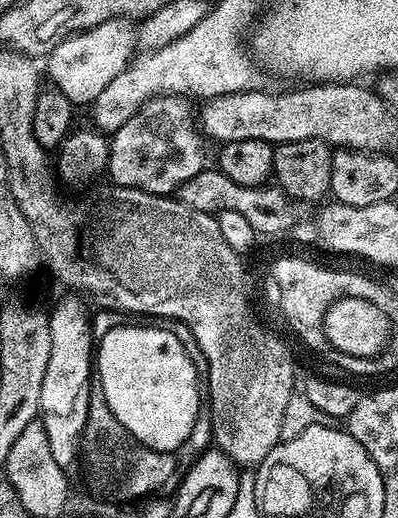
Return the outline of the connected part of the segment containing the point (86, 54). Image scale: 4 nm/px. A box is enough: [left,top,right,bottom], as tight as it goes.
[47,18,138,102]

